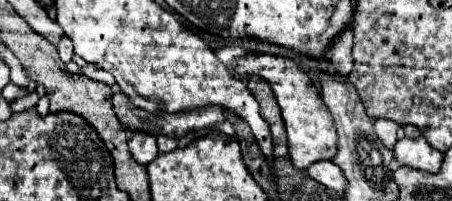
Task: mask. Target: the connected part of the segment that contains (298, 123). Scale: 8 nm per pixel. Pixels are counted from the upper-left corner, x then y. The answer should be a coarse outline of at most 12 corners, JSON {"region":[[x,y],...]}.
{"region":[[248,54],[232,72],[266,80],[292,164],[336,154],[334,120],[290,58]]}

